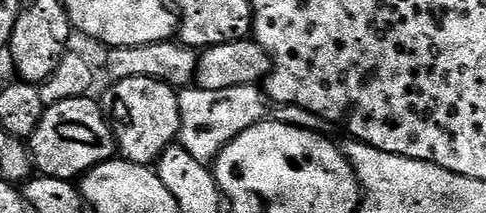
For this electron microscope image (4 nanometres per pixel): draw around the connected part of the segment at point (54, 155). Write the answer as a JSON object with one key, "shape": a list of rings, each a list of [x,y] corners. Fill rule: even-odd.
{"shape":[[[91,96],[81,98],[65,99],[52,106],[46,107],[37,124],[37,128],[31,133],[29,149],[33,159],[33,166],[40,175],[48,178],[65,178],[68,180],[78,179],[80,176],[99,166],[103,162],[112,161],[116,157],[117,147],[115,137],[111,131],[111,125],[103,114],[103,107],[98,101],[95,102]]]}

